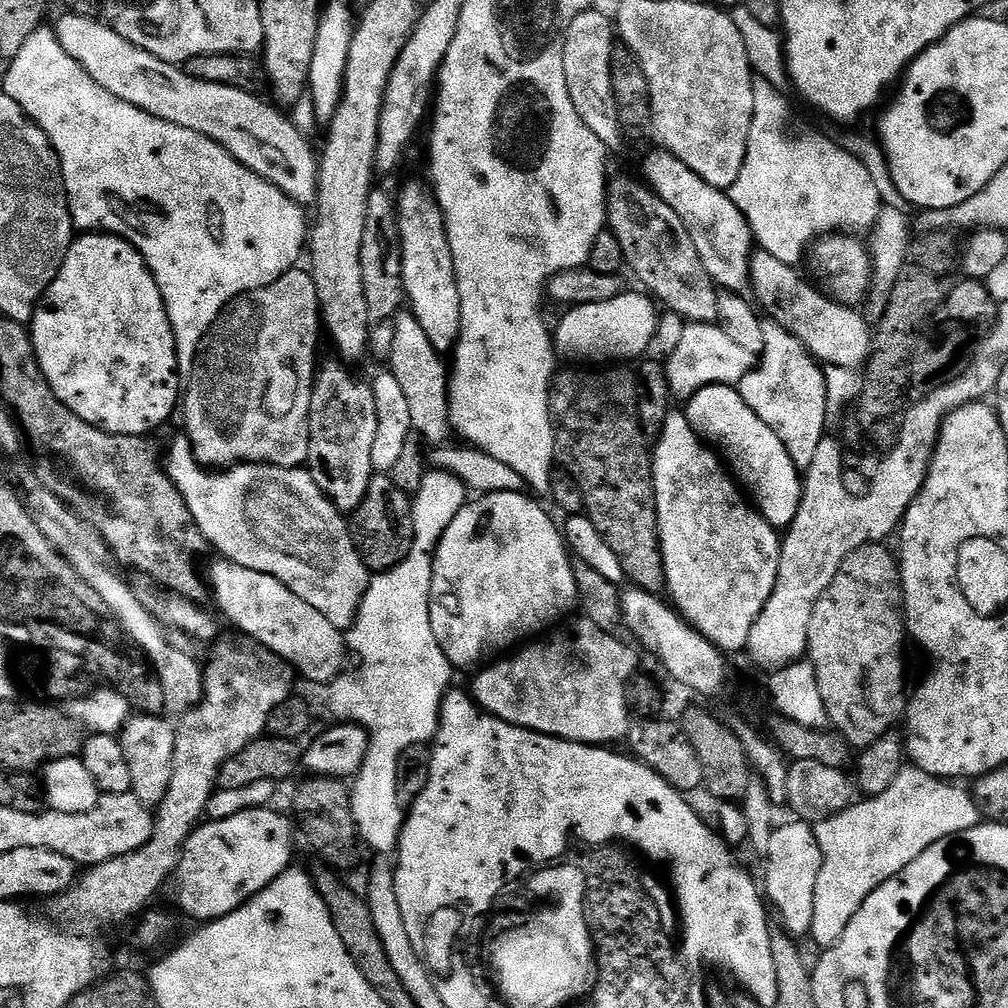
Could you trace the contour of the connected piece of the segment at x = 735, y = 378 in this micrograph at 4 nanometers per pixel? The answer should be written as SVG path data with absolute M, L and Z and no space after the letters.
M689 323L682 334L682 342L678 342L678 350L674 350L672 356L667 357L666 367L669 380L669 390L673 397L681 396L681 401L688 401L698 390L706 386L715 384L726 384L729 386L738 386L746 374L750 374L758 363L758 357L749 354L743 346L737 346L726 334L726 330L720 328L719 323L715 324L694 324Z

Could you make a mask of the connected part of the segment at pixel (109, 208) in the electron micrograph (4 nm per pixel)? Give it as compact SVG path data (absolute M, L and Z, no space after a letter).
M40 27L34 34L30 34L30 38L26 38L24 44L20 45L18 58L14 58L6 78L2 82L2 92L12 98L29 119L42 129L46 138L52 143L52 149L58 154L60 169L64 175L73 229L84 234L120 236L126 243L135 246L142 254L142 258L148 264L148 269L158 282L158 290L162 294L164 305L168 311L170 326L174 330L176 339L176 357L180 363L181 377L186 378L192 372L192 363L196 361L196 356L200 352L200 343L203 342L205 334L212 329L212 323L228 307L231 300L241 296L243 292L253 292L262 286L270 286L270 282L282 278L282 274L297 267L299 260L296 259L299 258L300 252L302 256L305 251L306 237L310 232L310 224L309 221L304 221L305 209L301 205L293 202L286 194L282 194L282 190L278 190L278 186L266 182L266 178L254 174L246 166L239 164L225 148L218 146L218 142L214 142L202 134L194 134L194 130L186 130L182 126L162 122L162 118L154 118L150 114L138 110L138 106L130 106L130 102L122 102L122 98L114 98L114 94L110 94L110 90L102 90L102 86L98 86L98 82L94 82L94 78L90 78L90 74L86 74L86 70L82 70L82 66L78 66L78 62L74 58L70 58L70 54L66 54L66 50L62 50L56 33L51 27Z

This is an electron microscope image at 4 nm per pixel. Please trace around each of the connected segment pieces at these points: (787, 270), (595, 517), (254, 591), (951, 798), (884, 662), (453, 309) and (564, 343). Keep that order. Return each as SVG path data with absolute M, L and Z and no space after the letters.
M757 249L749 257L751 291L764 306L774 308L775 323L798 338L821 365L859 369L872 351L873 329L857 309L839 304L819 287L812 285L796 272L793 265L779 262L764 249Z
M557 371L548 390L548 409L552 415L555 463L578 482L584 495L584 512L590 522L594 522L598 534L606 538L610 550L614 550L625 581L644 592L660 594L666 585L656 513L656 487L652 481L653 453L640 424L636 379L632 372Z
M216 558L208 576L206 572L206 584L210 589L210 596L212 592L216 599L221 614L244 635L241 637L269 648L299 675L301 672L306 679L324 686L345 671L345 633L330 626L330 622L322 618L322 614L318 614L314 606L302 602L302 598L282 586L278 578L270 578L270 574L258 574L258 570L246 570L246 566Z
M905 766L898 774L898 778L894 778L894 782L890 786L890 790L882 790L882 794L871 798L861 799L859 802L853 802L848 807L843 808L838 814L834 814L830 818L819 821L815 825L816 837L818 838L818 846L822 850L822 870L818 870L818 886L814 886L814 922L810 933L811 939L816 939L821 944L821 949L827 950L832 947L836 941L842 938L842 934L846 930L846 926L850 922L850 918L854 914L858 914L858 910L862 906L862 902L866 902L866 898L870 898L870 894L874 894L874 890L878 890L878 886L882 886L890 878L897 876L902 870L906 870L906 866L910 866L910 862L914 862L924 851L930 846L934 846L934 842L938 842L947 836L953 836L959 832L970 830L973 826L981 823L982 817L980 808L976 805L976 801L972 798L972 793L967 787L955 788L955 783L945 782L943 779L926 774L921 768L915 766Z
M883 543L867 544L858 550L854 550L842 562L834 582L818 598L814 606L814 614L810 618L810 630L808 631L807 659L816 670L816 682L822 696L822 702L826 706L829 725L839 732L853 749L863 750L869 748L878 738L889 735L896 723L903 721L906 716L906 688L904 692L904 640L906 641L906 621L904 619L904 587L900 581L899 559Z
M408 184L398 192L396 217L400 219L400 249L404 295L418 326L430 338L430 346L441 354L456 347L462 326L460 291L454 274L454 258L448 241L444 212L436 201L435 191L424 184Z
M626 290L618 298L610 298L610 302L569 307L560 325L554 328L557 353L568 360L628 360L631 356L643 357L650 346L650 338L654 338L660 316L656 312L657 301L651 295L640 292Z

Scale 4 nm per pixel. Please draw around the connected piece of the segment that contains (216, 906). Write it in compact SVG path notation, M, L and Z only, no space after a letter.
M265 806L263 808L251 808L242 814L234 814L234 818L222 818L221 820L208 820L201 823L193 832L190 839L184 843L184 852L180 855L180 865L177 866L174 873L174 884L176 880L176 900L180 903L180 908L188 916L193 916L194 919L200 920L196 922L211 922L222 918L231 912L237 912L247 900L252 899L263 890L266 886L270 886L270 882L274 882L283 872L289 871L292 860L292 832L294 836L294 824L291 819L288 820L280 812L275 812L275 807Z

